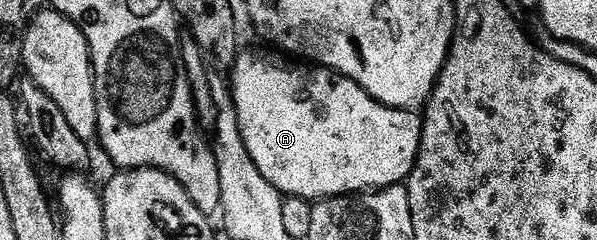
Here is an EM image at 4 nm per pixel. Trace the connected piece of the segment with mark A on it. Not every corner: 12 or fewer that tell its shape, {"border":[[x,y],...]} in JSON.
{"border":[[244,50],[229,72],[261,177],[318,201],[397,187],[415,111]]}

